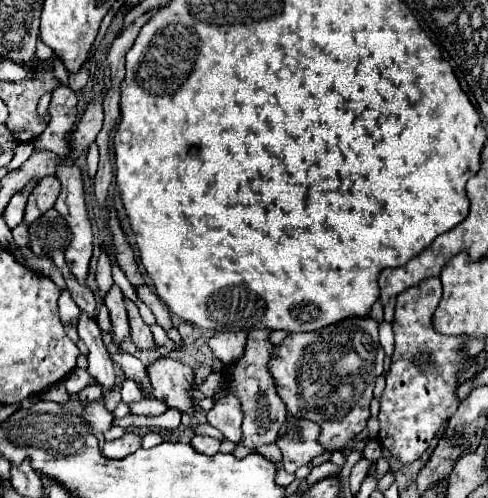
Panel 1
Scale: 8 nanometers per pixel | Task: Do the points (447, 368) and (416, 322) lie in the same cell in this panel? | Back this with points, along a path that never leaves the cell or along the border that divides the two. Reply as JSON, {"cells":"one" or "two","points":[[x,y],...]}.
{"cells":"one","points":[[424,355]]}

